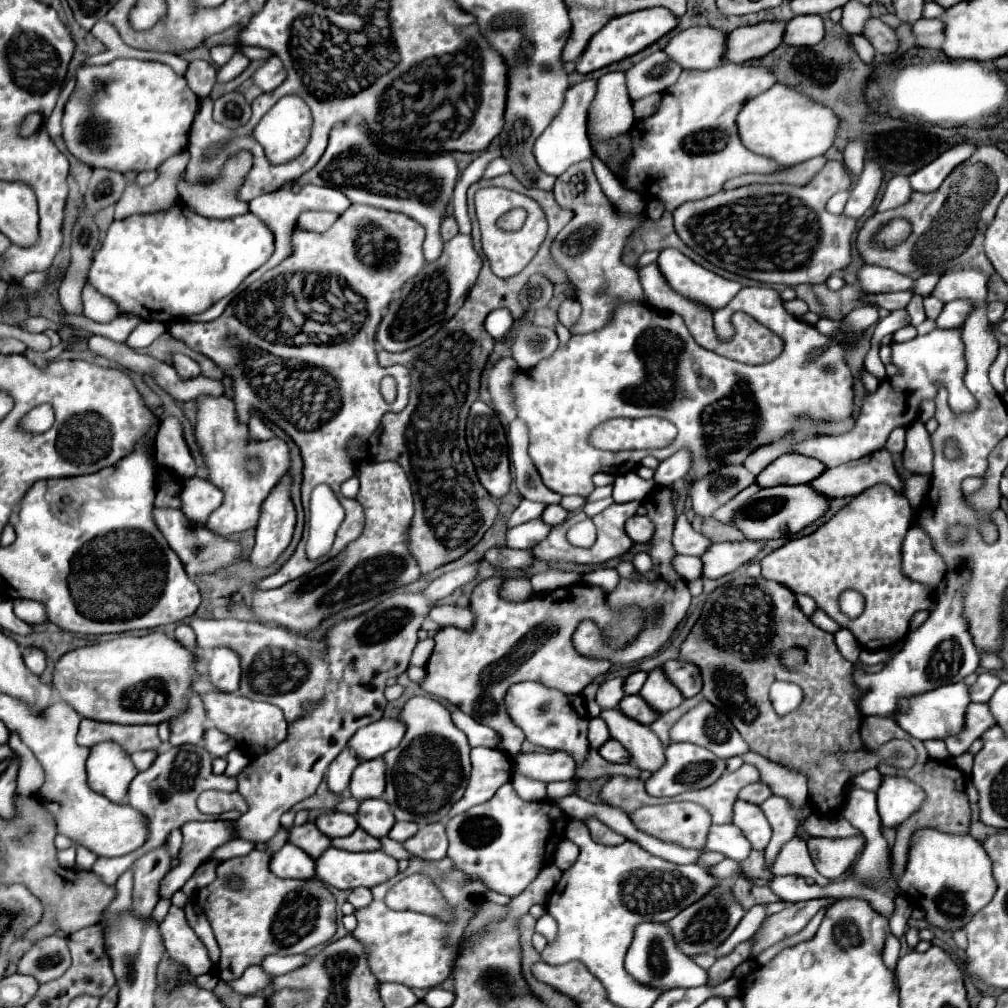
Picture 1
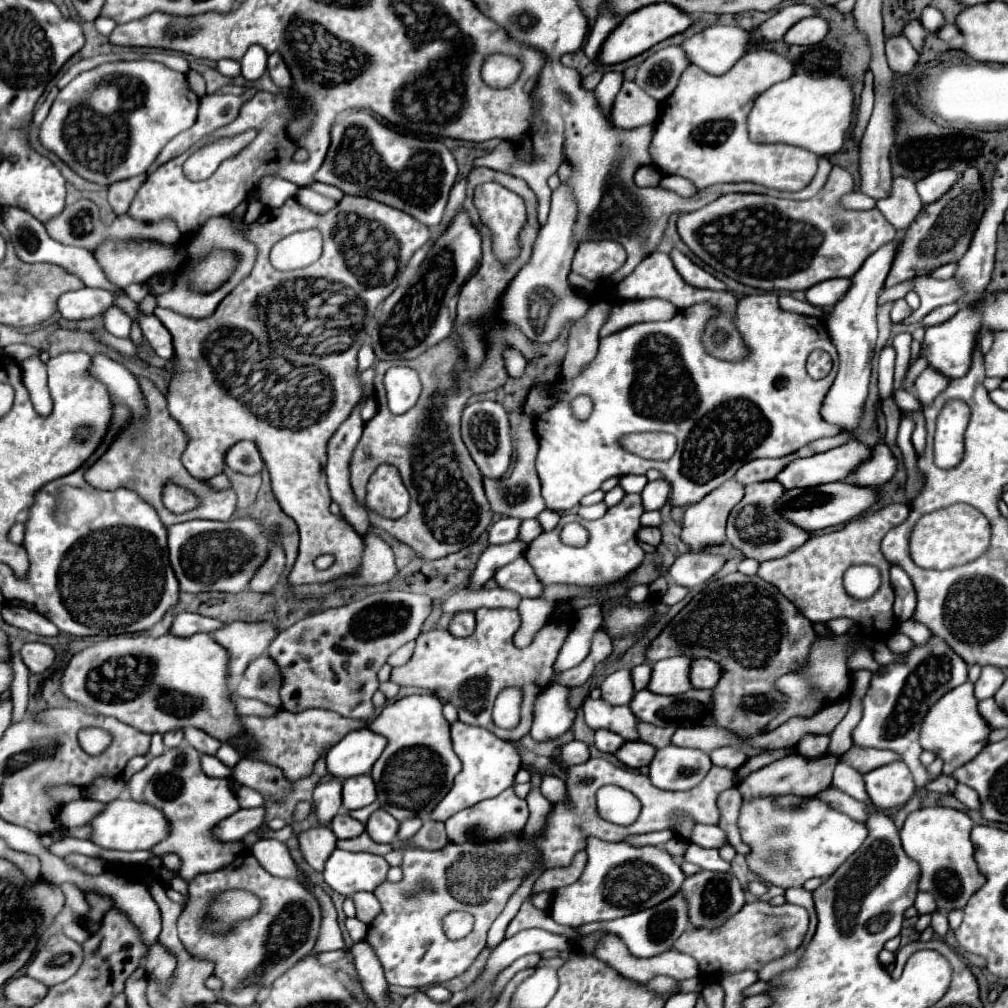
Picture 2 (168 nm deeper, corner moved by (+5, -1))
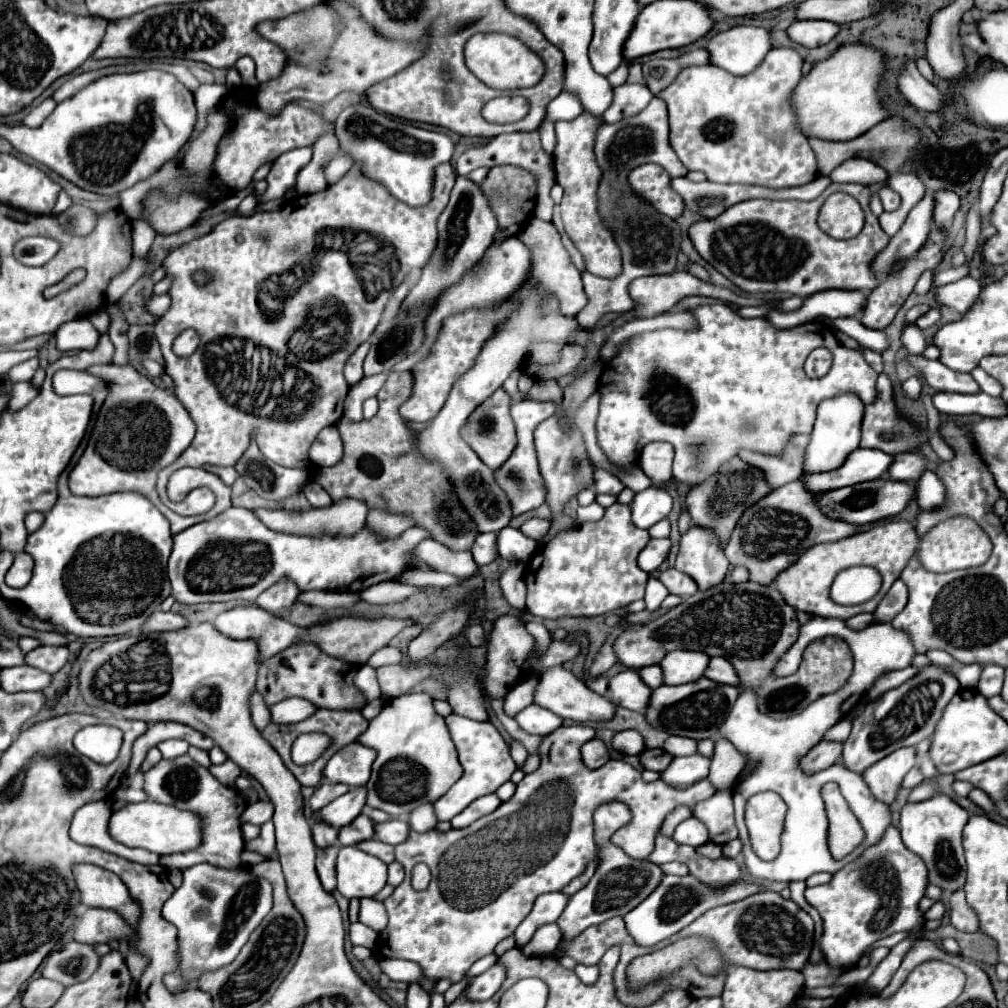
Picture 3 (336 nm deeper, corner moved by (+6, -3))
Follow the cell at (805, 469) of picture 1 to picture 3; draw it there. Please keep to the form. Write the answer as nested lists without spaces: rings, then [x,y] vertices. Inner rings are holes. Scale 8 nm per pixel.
[[[855,449],[839,469],[819,475],[803,475],[803,481],[811,491],[849,487],[853,483],[863,483],[883,477],[891,467],[893,459],[895,459],[893,455],[887,455],[877,449]]]

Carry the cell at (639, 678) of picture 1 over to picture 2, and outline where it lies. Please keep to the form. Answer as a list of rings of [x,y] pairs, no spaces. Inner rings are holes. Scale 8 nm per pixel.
[[[648,663],[638,665],[638,667],[632,669],[632,683],[634,683],[634,689],[636,689],[636,691],[642,691],[642,689],[648,685],[650,673],[652,673],[652,669],[650,669]]]

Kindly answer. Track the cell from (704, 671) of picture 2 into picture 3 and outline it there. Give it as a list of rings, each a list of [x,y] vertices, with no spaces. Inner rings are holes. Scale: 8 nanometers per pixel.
[[[713,657],[709,667],[707,667],[707,671],[705,671],[705,677],[707,675],[715,683],[729,683],[729,685],[737,685],[739,683],[735,667],[725,657]]]

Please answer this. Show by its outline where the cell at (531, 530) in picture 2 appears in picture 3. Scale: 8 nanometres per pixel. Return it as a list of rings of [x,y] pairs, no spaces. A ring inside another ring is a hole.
[[[505,527],[497,535],[497,553],[507,561],[527,561],[537,551],[537,543],[527,539],[519,529]]]

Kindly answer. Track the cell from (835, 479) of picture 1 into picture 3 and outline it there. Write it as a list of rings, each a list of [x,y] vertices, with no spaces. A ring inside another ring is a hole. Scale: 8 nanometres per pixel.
[[[903,453],[895,455],[887,475],[897,481],[917,481],[921,479],[921,471],[927,471],[927,457],[921,453]]]

